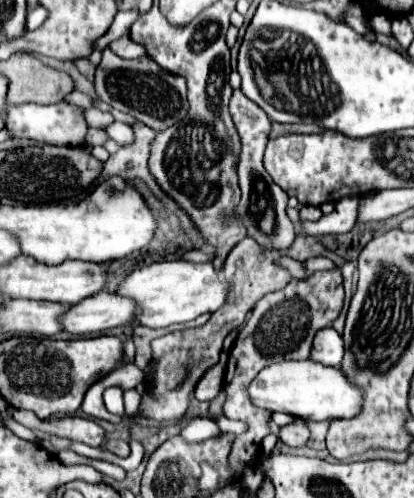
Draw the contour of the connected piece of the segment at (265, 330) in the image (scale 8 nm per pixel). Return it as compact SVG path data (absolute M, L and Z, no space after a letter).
M340 270L334 272L314 272L308 280L292 278L290 284L278 292L270 292L256 302L252 308L252 316L240 328L234 348L228 358L226 376L224 376L224 414L230 420L242 420L248 424L248 432L240 434L232 446L228 456L228 468L232 472L234 482L240 482L248 470L256 466L258 454L262 450L262 438L270 434L270 418L272 412L258 408L250 402L248 386L256 378L256 374L274 364L284 360L308 360L312 340L318 330L332 326L344 306L344 288L342 288L342 274Z

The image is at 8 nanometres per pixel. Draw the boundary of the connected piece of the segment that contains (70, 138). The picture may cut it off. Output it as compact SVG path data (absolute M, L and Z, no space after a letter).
M58 102L50 106L40 104L20 104L8 108L6 126L14 132L16 138L32 138L38 142L48 142L56 146L84 146L84 134L86 134L86 120L82 118L80 108Z

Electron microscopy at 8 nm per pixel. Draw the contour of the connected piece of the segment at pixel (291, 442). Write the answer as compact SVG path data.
M294 422L280 428L280 440L292 448L302 448L310 440L310 430L302 422Z

